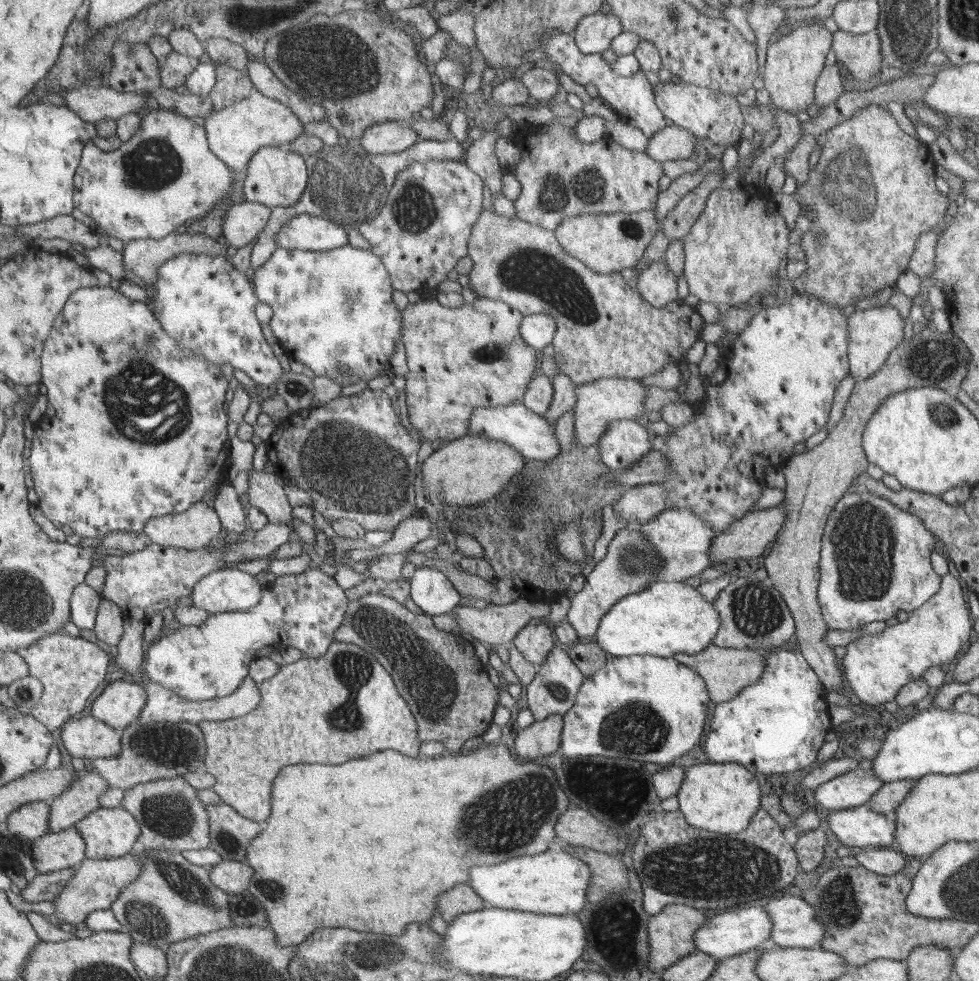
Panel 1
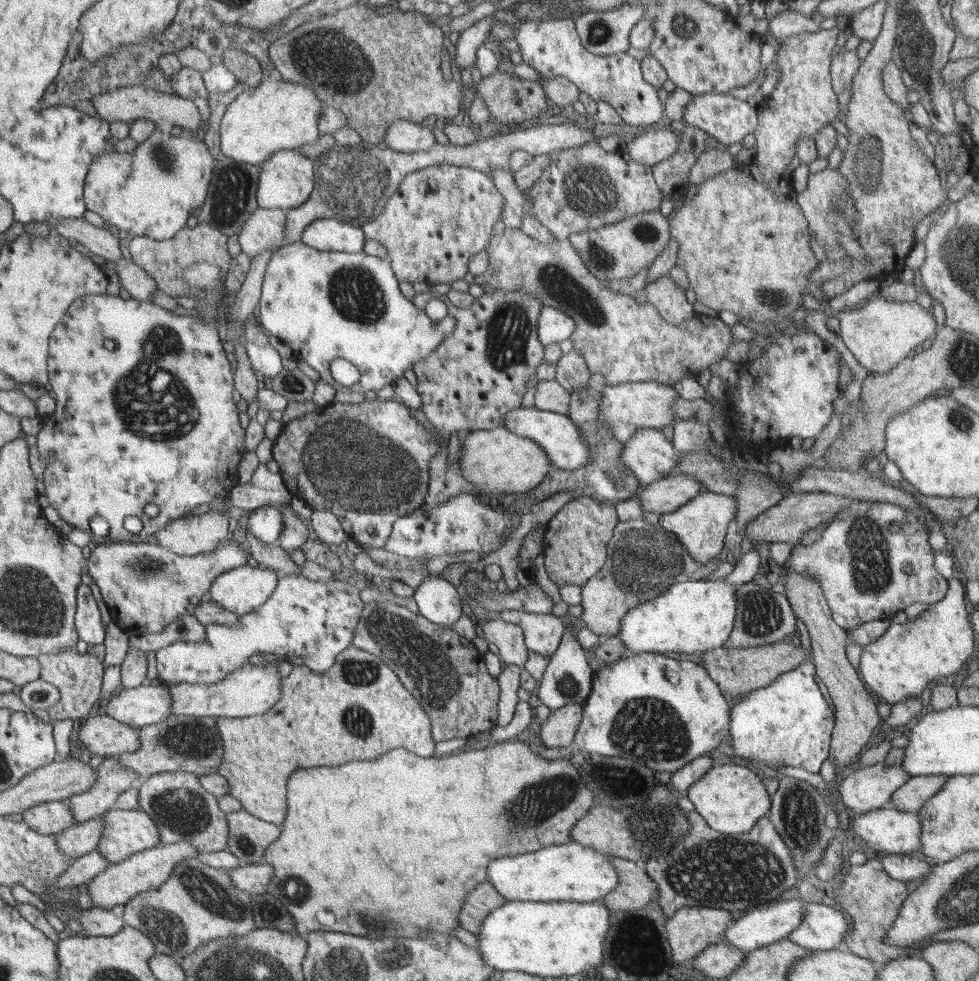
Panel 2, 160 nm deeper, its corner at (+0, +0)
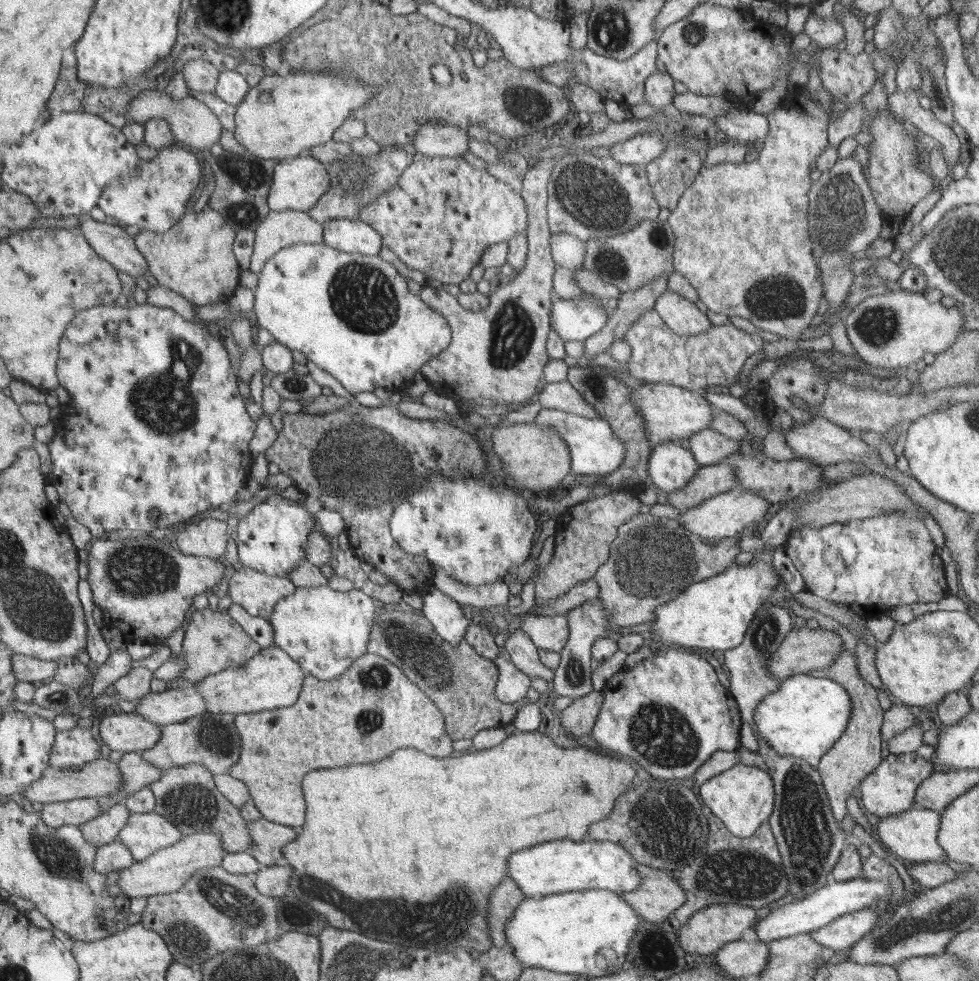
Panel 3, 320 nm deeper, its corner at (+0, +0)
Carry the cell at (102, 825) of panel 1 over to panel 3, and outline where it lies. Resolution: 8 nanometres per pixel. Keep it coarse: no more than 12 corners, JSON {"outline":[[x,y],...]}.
{"outline":[[152,811],[130,814],[116,842],[136,862],[176,845],[181,831]]}

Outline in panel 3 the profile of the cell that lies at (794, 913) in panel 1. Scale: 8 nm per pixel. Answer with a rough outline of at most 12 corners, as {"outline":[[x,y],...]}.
{"outline":[[878,912],[845,914],[810,934],[830,950],[850,950],[876,929]]}

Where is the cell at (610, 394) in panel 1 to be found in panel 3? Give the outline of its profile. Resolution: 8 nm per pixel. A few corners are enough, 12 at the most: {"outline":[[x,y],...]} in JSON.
{"outline":[[646,383],[630,396],[654,445],[711,428],[702,391]]}

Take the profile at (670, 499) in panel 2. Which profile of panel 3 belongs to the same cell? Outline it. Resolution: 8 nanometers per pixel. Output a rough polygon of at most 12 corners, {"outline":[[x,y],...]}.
{"outline":[[732,465],[699,467],[666,504],[686,510],[736,488]]}

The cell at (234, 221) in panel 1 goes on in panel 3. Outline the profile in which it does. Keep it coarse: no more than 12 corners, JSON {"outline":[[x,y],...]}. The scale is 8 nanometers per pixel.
{"outline":[[298,210],[270,211],[256,226],[249,269],[298,243],[323,244],[324,224]]}

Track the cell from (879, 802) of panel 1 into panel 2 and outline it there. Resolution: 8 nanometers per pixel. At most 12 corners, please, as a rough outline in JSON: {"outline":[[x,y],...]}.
{"outline":[[944,775],[913,776],[887,808],[917,812],[942,790]]}

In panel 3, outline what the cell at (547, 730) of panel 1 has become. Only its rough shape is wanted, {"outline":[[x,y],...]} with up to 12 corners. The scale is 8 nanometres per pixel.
{"outline":[[602,690],[573,699],[558,712],[573,738],[590,734],[603,702]]}

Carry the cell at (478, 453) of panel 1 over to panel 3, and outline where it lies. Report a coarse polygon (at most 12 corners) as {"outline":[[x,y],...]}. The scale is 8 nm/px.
{"outline":[[529,419],[497,428],[492,450],[504,484],[561,486],[571,452],[561,434]]}

